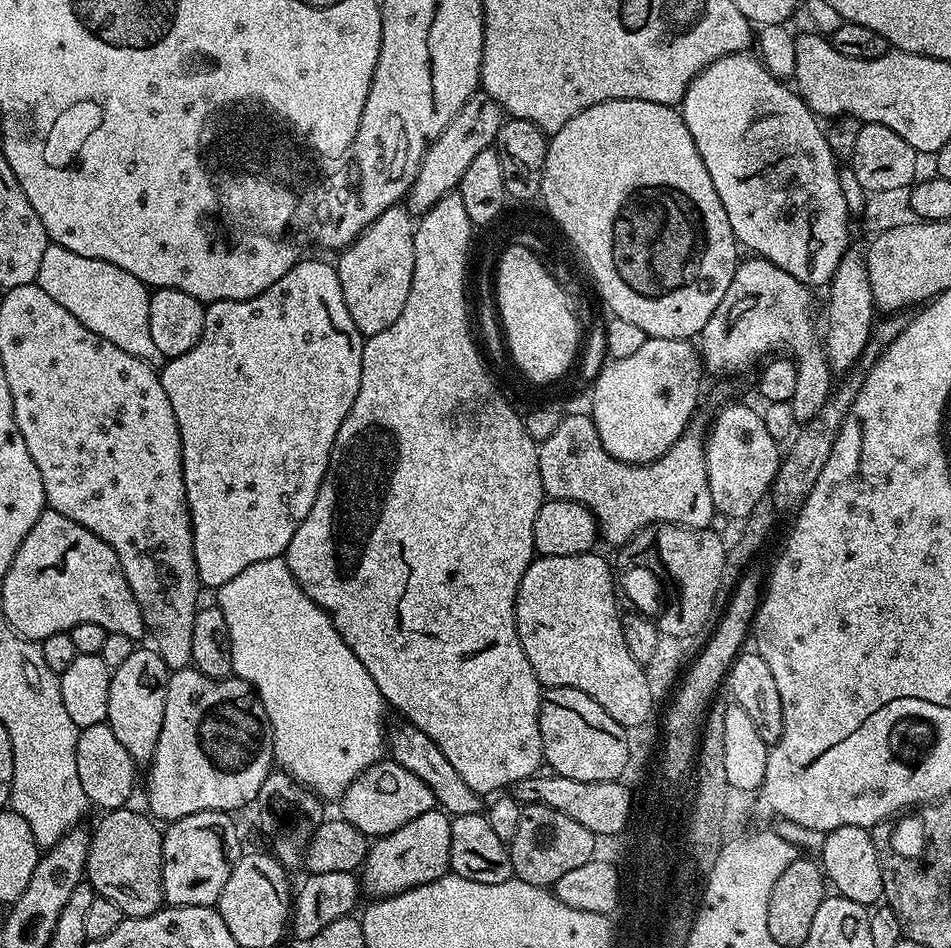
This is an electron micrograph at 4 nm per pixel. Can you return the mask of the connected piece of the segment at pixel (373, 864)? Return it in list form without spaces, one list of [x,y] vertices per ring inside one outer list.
[[[433,810],[418,814],[414,822],[406,822],[406,826],[394,830],[389,836],[373,839],[362,869],[363,891],[373,892],[376,898],[397,896],[399,892],[429,884],[445,876],[449,871],[451,829],[448,812]]]

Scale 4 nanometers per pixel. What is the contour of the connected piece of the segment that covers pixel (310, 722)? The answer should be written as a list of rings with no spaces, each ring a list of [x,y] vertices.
[[[287,559],[263,560],[262,562],[254,562],[254,566],[246,566],[246,570],[242,570],[242,574],[238,574],[238,578],[230,578],[230,582],[226,582],[218,589],[218,596],[220,596],[218,607],[222,610],[222,614],[226,618],[226,626],[230,630],[232,671],[239,679],[252,685],[256,692],[256,697],[262,702],[262,706],[266,710],[266,718],[272,727],[272,754],[275,763],[283,771],[287,772],[297,784],[303,784],[305,788],[315,792],[321,798],[327,798],[327,796],[339,798],[343,796],[344,791],[371,764],[377,763],[383,757],[380,755],[385,755],[386,752],[386,733],[384,734],[386,705],[378,686],[374,686],[374,678],[370,678],[366,666],[362,666],[362,662],[358,662],[354,650],[350,650],[350,646],[346,646],[346,642],[340,637],[335,626],[332,625],[331,616],[323,608],[317,606],[304,592],[303,586],[294,578]]]

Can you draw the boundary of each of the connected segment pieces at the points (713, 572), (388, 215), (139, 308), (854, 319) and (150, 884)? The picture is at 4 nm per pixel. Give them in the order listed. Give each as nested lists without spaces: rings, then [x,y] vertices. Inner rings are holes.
[[[664,524],[664,532],[660,532],[660,556],[668,560],[672,576],[680,580],[680,612],[672,612],[665,618],[663,627],[667,635],[683,637],[684,632],[696,632],[707,622],[708,615],[713,614],[715,595],[722,582],[725,555],[725,537],[710,527],[685,528],[682,524]]]
[[[393,206],[382,212],[334,260],[346,310],[350,310],[354,326],[358,326],[360,335],[365,338],[386,330],[386,326],[394,326],[394,322],[398,322],[398,314],[402,314],[402,306],[406,306],[406,298],[410,298],[416,234],[413,213],[405,208]]]
[[[49,243],[46,254],[42,254],[35,283],[46,290],[62,310],[70,310],[86,330],[94,330],[94,334],[114,342],[118,350],[126,350],[126,354],[134,354],[134,358],[153,366],[165,363],[162,350],[158,350],[154,338],[150,338],[149,289],[134,278],[134,274],[105,260],[82,258],[82,254],[74,254],[74,250]]]
[[[855,250],[844,253],[844,260],[838,266],[830,285],[832,297],[828,300],[828,333],[822,336],[824,352],[828,355],[828,367],[833,373],[848,372],[864,351],[866,344],[872,337],[874,325],[874,301],[872,287],[868,281],[868,265]]]
[[[125,806],[122,808],[113,808],[105,811],[104,816],[96,824],[96,829],[91,829],[90,839],[88,841],[88,867],[86,869],[87,883],[92,885],[93,893],[102,898],[110,898],[110,902],[114,902],[114,906],[121,908],[125,917],[135,918],[137,916],[150,916],[154,912],[160,911],[162,905],[165,903],[164,898],[164,883],[162,882],[162,866],[164,865],[164,838],[161,829],[158,827],[157,821],[151,815],[145,814],[143,811],[135,812],[132,806]]]

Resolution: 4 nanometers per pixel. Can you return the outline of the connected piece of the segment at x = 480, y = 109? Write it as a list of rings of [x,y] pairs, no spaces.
[[[477,90],[458,110],[458,114],[442,130],[442,134],[435,142],[430,144],[424,152],[424,160],[420,164],[420,169],[416,175],[416,181],[410,189],[411,207],[417,213],[423,214],[443,198],[449,192],[459,189],[462,174],[474,162],[474,157],[482,154],[482,150],[493,147],[496,142],[498,130],[504,125],[506,113],[490,94],[483,90]]]

